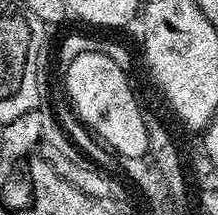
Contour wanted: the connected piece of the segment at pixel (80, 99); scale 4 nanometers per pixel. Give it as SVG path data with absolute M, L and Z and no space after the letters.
M82 55L82 59L77 59L74 67L69 68L70 72L64 75L65 96L83 125L121 158L147 158L147 116L142 113L142 107L134 96L134 87L129 79L131 76L124 69L114 67L111 59L102 59L102 55Z

